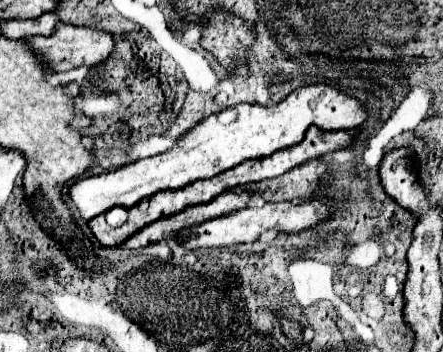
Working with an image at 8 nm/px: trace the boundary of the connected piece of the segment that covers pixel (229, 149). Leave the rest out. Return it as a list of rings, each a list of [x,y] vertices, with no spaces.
[[[328,83],[302,85],[274,107],[240,103],[206,117],[200,121],[200,125],[196,125],[196,129],[190,129],[182,143],[172,151],[128,163],[110,173],[76,181],[70,187],[70,199],[76,203],[80,215],[90,221],[112,207],[130,209],[144,197],[152,197],[166,189],[180,189],[198,179],[210,179],[248,159],[268,157],[278,149],[292,147],[304,139],[304,133],[310,125],[316,125],[324,131],[338,131],[360,127],[366,119],[368,107],[350,93]]]

